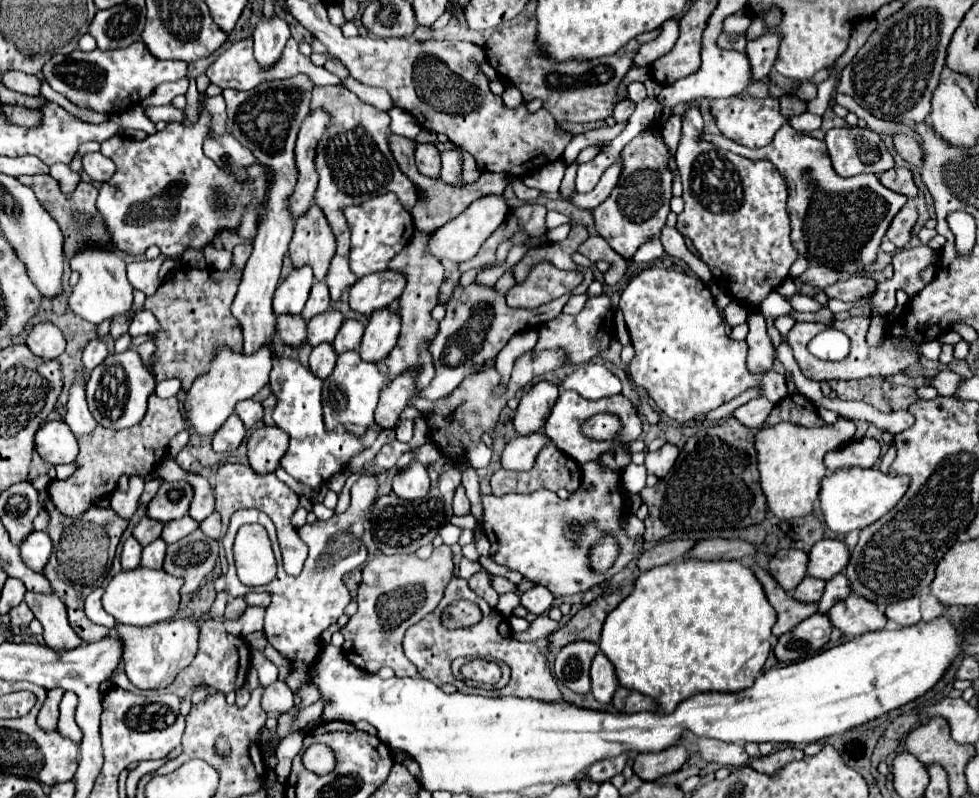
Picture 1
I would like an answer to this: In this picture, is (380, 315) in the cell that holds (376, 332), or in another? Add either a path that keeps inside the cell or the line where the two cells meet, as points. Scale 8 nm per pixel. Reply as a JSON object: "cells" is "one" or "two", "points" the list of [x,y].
{"cells":"one","points":[[380,324]]}

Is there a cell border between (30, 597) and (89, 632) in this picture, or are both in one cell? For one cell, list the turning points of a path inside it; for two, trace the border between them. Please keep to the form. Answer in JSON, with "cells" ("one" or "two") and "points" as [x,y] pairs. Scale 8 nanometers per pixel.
{"cells":"two","points":[[54,593],[65,603],[69,622],[82,641]]}

